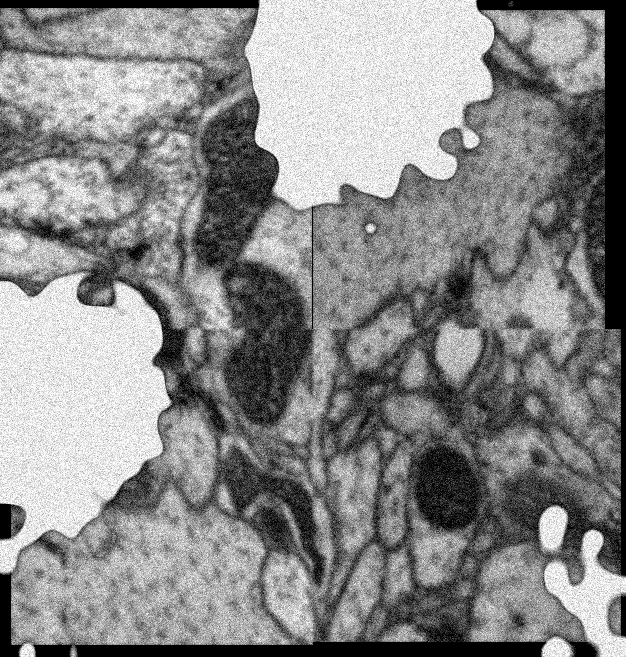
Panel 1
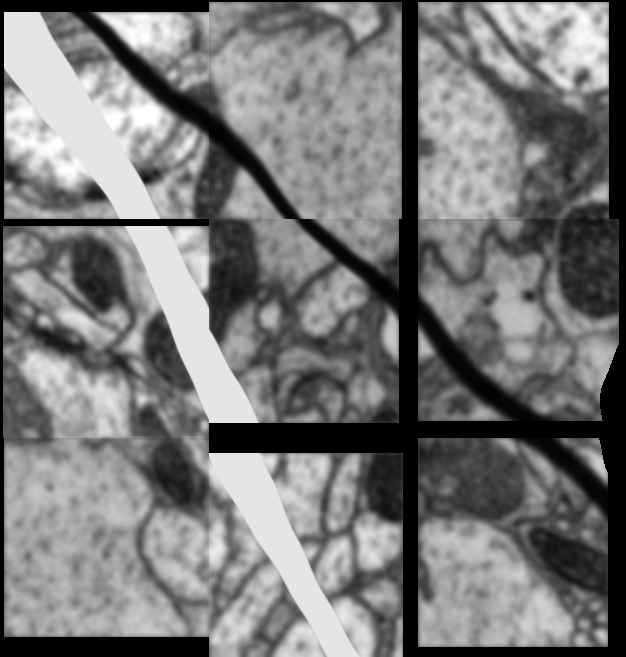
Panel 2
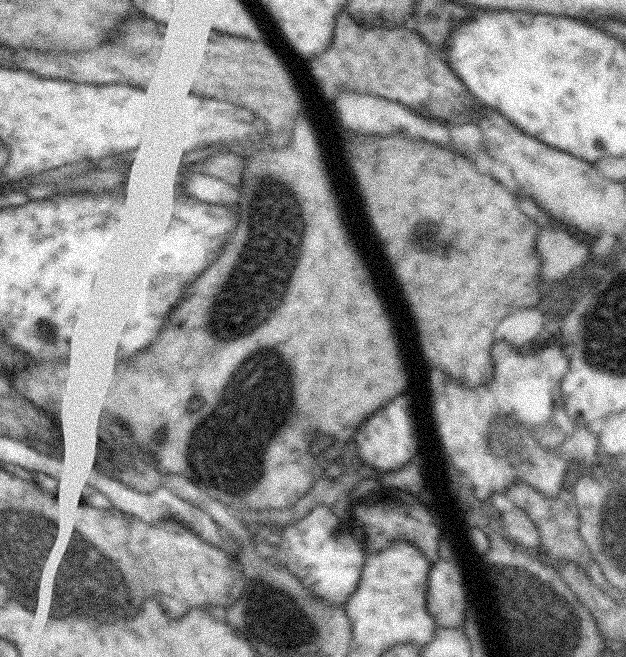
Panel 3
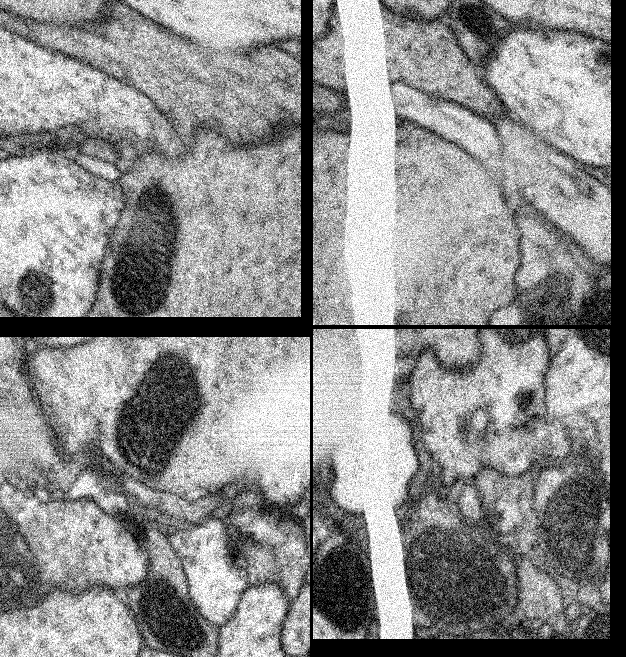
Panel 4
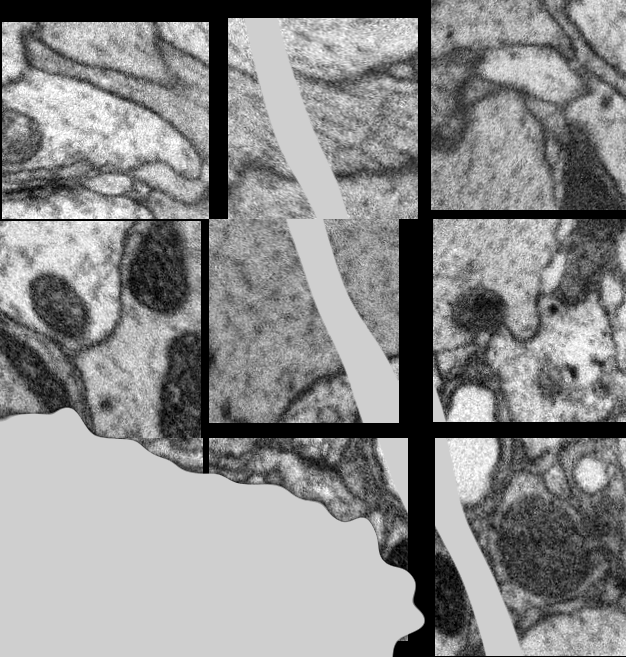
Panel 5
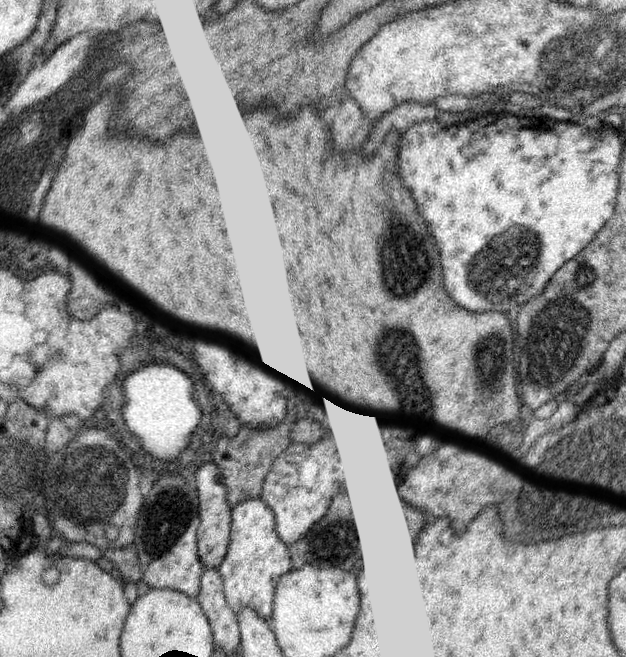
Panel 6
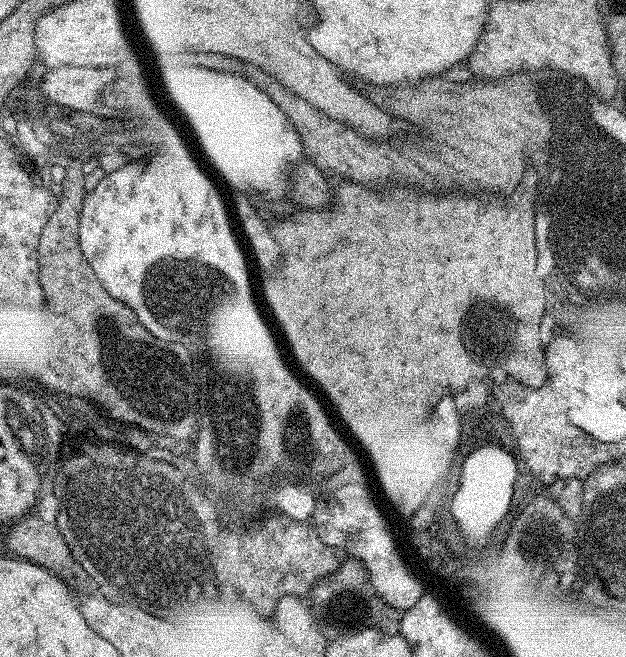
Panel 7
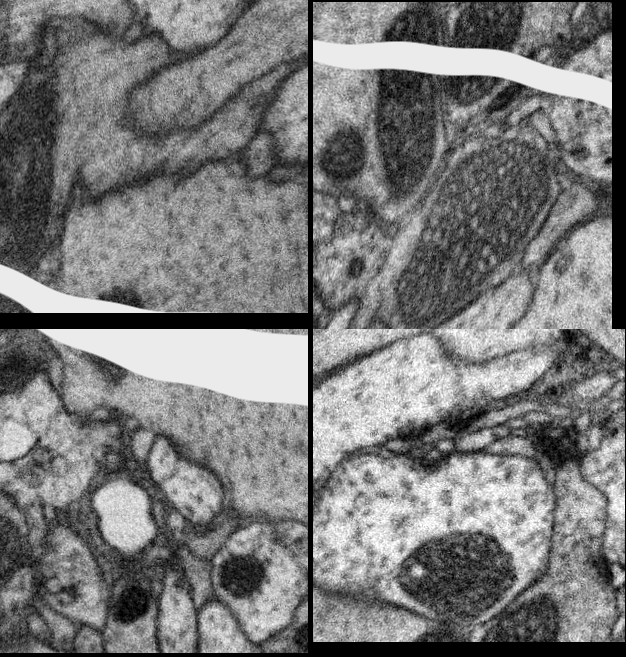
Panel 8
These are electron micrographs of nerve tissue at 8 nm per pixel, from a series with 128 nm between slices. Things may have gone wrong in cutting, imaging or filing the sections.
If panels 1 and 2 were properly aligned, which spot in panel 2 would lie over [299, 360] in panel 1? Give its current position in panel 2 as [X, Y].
[246, 303]

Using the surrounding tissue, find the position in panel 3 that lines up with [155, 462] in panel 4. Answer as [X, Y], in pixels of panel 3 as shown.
[236, 480]

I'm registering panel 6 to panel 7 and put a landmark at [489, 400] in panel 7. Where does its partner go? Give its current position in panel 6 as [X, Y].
[151, 341]

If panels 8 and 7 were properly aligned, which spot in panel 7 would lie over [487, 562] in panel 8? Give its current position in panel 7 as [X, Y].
[159, 291]

